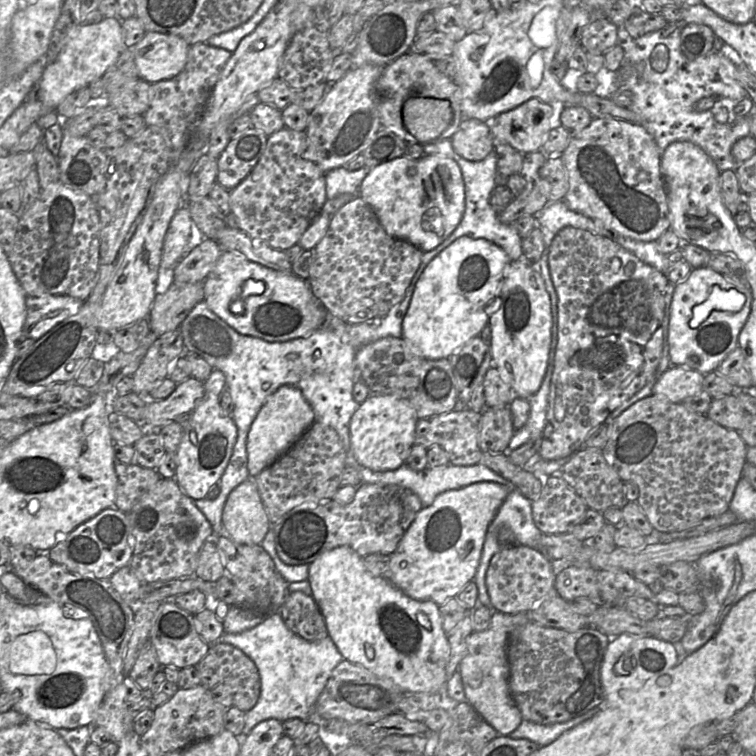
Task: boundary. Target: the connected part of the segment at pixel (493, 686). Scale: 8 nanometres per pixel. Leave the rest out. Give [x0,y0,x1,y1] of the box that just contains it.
[458,611,529,736]

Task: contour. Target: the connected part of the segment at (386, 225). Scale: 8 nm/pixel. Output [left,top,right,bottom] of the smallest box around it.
[358,155,465,252]

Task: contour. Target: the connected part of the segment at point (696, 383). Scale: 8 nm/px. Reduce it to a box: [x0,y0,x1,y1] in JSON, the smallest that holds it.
[653,365,704,403]

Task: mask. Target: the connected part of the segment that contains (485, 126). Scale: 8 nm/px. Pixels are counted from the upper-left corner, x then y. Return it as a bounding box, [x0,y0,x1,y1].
[450,118,494,161]

